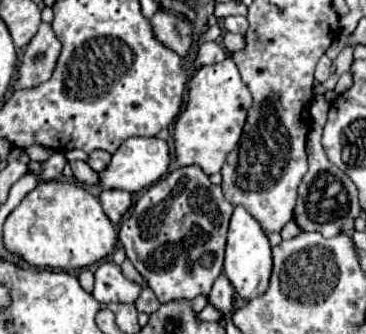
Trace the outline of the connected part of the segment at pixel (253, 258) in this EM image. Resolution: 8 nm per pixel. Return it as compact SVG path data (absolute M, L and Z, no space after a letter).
M237 206L231 216L229 236L227 236L227 250L225 250L225 274L231 280L235 292L243 300L251 300L261 296L269 286L269 276L273 270L273 256L267 234L261 230L261 224L243 208Z

